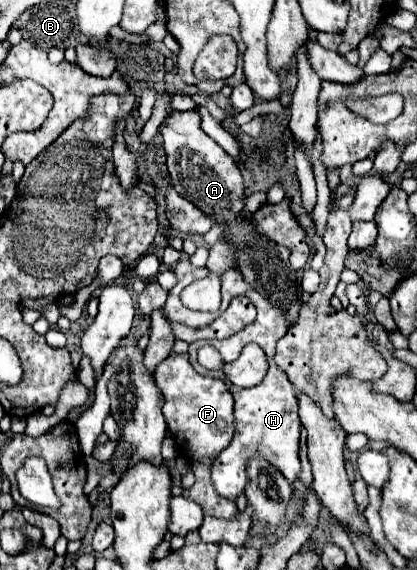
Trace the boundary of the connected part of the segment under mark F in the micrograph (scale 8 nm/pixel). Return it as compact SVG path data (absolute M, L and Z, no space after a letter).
M171 353L153 373L155 385L163 393L165 405L163 415L167 419L167 429L175 437L177 447L185 453L189 459L191 471L195 475L195 485L191 489L183 491L183 497L195 501L201 505L203 515L214 516L224 519L233 519L237 515L237 507L231 501L225 501L217 495L209 467L215 459L215 455L227 447L233 435L233 397L227 389L227 385L213 377L199 375L193 365L189 363L188 353Z

